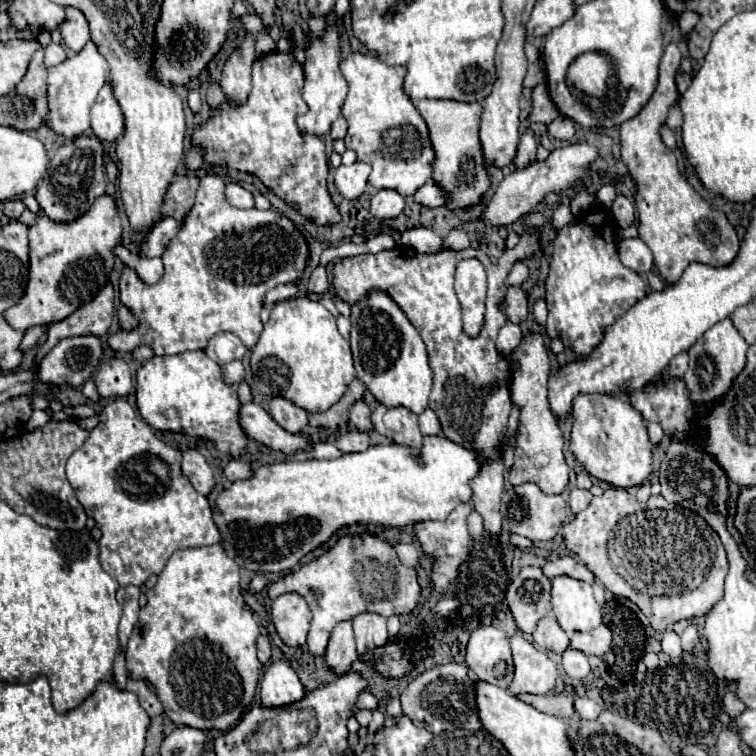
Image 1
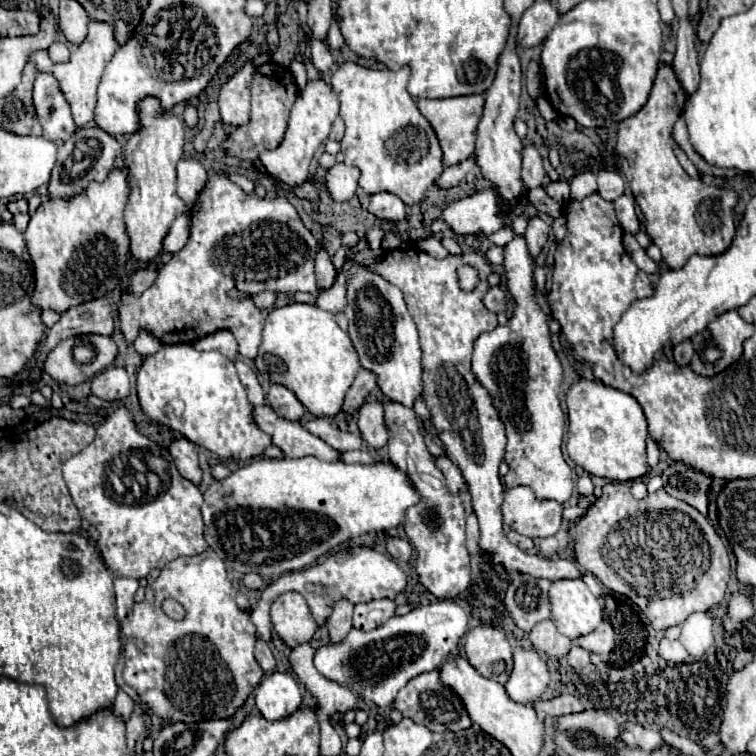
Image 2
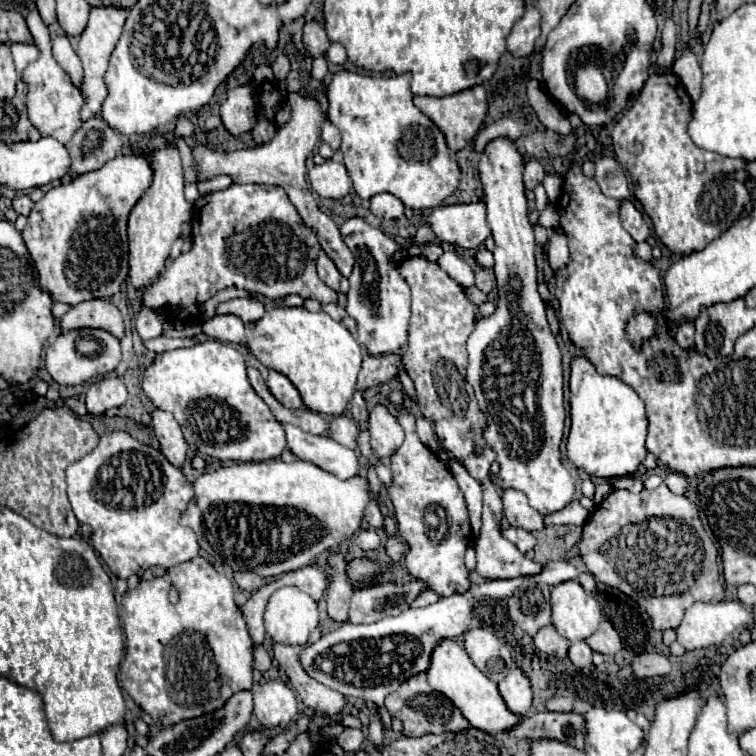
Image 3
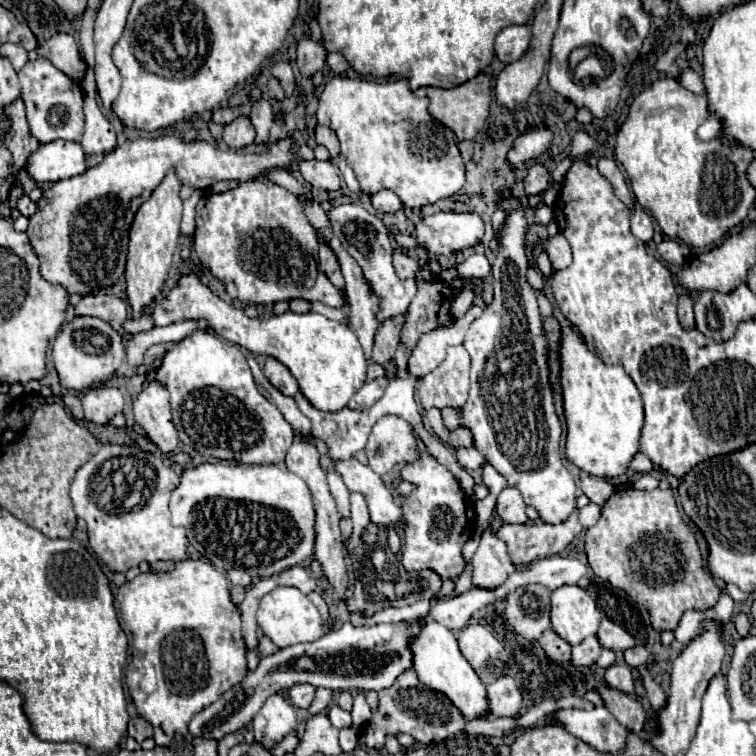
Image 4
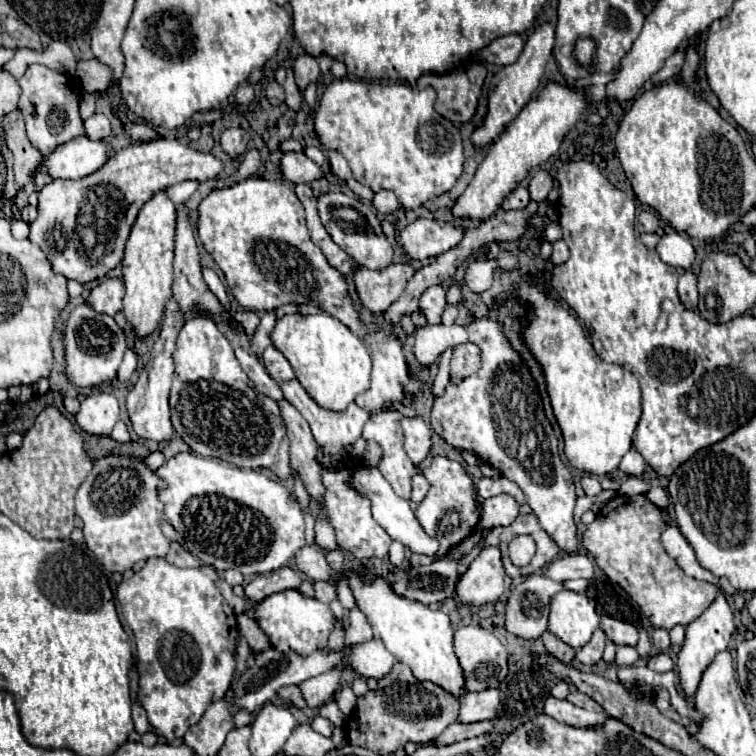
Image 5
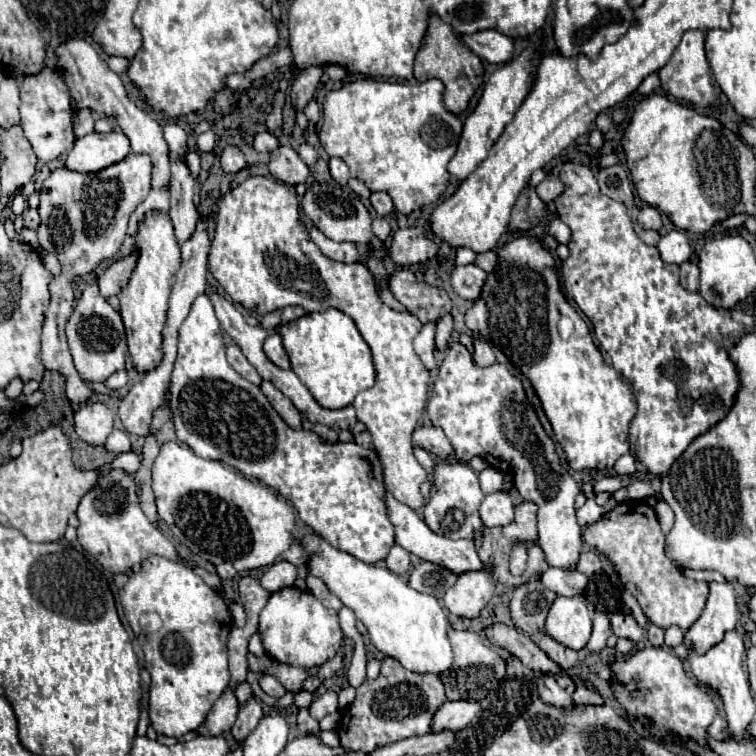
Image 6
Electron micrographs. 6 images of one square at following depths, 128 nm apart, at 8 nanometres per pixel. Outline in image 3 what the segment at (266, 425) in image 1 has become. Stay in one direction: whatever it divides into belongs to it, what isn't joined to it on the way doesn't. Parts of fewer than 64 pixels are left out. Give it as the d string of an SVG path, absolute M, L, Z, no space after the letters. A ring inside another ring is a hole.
M284 424L288 448L306 462L316 464L318 468L334 474L340 480L348 480L358 476L360 464L354 450L348 450L326 436L314 436L302 432L298 426Z

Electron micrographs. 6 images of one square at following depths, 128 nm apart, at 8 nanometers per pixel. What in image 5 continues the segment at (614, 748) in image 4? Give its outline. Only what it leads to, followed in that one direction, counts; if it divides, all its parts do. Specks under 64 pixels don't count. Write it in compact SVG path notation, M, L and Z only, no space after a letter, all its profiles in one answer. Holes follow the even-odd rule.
M548 696L544 702L544 712L552 718L556 718L562 724L570 724L576 728L588 728L588 726L600 726L606 718L606 714L598 714L598 712L588 712L580 706L574 706L572 702L568 702L566 698L554 698Z

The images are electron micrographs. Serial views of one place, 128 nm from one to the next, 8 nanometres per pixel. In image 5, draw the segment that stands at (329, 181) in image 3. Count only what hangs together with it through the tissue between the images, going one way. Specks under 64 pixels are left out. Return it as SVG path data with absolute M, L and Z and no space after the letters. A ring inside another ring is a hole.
M286 152L280 158L280 172L282 178L300 184L300 182L314 182L322 176L322 168L316 166L304 152Z

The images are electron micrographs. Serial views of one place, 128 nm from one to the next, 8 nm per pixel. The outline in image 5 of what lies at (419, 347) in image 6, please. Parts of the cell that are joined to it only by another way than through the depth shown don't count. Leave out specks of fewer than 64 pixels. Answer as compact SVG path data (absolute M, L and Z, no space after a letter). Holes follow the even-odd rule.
M432 286L424 290L424 296L420 298L420 310L426 316L426 324L440 324L440 316L446 306L446 290L442 286Z

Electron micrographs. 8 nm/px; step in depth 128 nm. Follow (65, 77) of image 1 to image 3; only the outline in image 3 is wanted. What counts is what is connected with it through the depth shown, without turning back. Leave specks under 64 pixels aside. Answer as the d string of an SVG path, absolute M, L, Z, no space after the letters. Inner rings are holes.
M98 6L92 8L90 12L90 20L86 30L80 36L80 46L78 46L78 56L84 64L84 82L80 86L80 92L84 96L84 108L82 108L82 120L88 120L92 116L96 116L106 100L108 88L104 82L104 72L108 68L108 58L120 38L120 30L124 28L124 20L128 16L126 8L118 8L118 6ZM10 44L10 50L12 50L18 72L22 72L30 64L30 60L36 60L36 56L40 56L34 44Z

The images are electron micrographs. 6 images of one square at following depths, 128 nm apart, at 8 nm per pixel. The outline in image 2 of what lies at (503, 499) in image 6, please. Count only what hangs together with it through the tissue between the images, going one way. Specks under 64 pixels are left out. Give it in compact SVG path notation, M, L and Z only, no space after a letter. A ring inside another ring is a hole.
M528 486L508 488L502 504L504 524L530 538L554 536L562 524L562 506L550 500L536 500Z

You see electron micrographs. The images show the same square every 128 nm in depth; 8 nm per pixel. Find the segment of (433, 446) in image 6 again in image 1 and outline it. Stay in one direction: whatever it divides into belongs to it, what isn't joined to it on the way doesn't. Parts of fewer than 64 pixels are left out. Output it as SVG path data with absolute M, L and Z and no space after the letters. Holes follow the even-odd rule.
M358 400L358 402L352 406L352 410L350 410L350 422L352 422L360 432L372 432L372 430L374 430L370 416L372 416L372 412L370 412L368 404L362 402L362 400Z

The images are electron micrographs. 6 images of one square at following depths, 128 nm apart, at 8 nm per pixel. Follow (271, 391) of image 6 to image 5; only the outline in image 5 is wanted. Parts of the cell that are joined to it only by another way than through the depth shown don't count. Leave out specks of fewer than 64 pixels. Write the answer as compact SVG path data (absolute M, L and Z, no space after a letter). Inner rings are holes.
M280 400L278 408L288 428L292 468L298 470L308 494L314 500L320 500L320 496L324 494L324 486L320 480L322 464L318 462L318 444L308 428L308 422L300 416L300 412L288 400Z

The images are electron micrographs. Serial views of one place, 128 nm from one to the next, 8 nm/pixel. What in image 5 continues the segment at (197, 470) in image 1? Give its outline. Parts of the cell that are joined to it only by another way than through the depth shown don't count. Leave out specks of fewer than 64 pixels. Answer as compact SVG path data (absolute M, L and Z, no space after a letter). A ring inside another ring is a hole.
M170 298L166 302L166 312L164 312L164 324L160 330L160 336L154 344L152 350L152 358L148 360L148 364L142 368L134 388L128 392L126 398L126 410L132 422L134 432L140 438L148 438L148 440L156 440L156 442L166 442L174 436L174 428L170 422L170 406L168 406L168 392L170 392L170 384L172 384L172 374L174 374L174 360L172 354L176 350L176 336L184 324L184 312L180 308L180 304Z

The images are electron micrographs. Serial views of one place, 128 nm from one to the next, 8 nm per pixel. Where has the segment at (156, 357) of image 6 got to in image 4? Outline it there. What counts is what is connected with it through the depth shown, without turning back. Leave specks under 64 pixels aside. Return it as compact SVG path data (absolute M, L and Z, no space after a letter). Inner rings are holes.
M168 172L162 184L152 192L152 196L138 208L136 218L130 228L130 246L128 246L128 260L126 260L126 298L132 306L134 314L144 312L156 298L160 298L164 282L168 278L172 258L178 246L180 236L180 218L182 218L182 200L178 196L180 182L176 180L174 172Z

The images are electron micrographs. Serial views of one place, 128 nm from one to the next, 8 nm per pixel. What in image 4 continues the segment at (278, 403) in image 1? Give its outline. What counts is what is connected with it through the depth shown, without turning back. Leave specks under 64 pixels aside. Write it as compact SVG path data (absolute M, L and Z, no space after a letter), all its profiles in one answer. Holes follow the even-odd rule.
M268 356L266 358L266 366L264 366L264 376L272 382L272 386L276 386L282 394L286 396L294 396L298 392L298 382L296 378L290 374L290 370L278 362L276 358Z

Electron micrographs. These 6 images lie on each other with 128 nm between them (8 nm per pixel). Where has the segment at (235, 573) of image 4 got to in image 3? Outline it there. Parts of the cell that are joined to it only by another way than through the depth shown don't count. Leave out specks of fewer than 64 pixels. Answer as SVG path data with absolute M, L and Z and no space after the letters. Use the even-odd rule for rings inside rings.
M236 572L236 574L234 574L234 582L236 582L242 590L246 590L246 592L254 592L254 590L258 590L260 586L264 586L264 578L260 578L260 576L254 574L254 572Z

